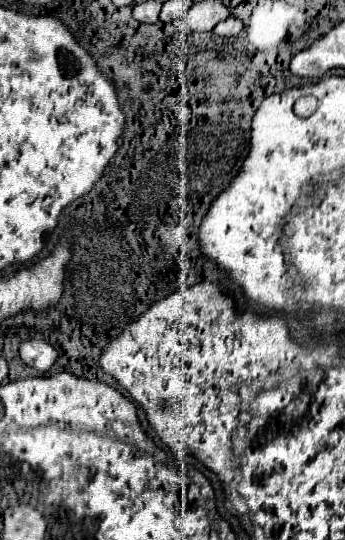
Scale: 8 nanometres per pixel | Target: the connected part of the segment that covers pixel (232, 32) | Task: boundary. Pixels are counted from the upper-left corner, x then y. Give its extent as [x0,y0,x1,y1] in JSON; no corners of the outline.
[214,16,244,36]

